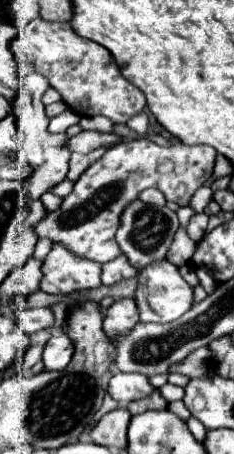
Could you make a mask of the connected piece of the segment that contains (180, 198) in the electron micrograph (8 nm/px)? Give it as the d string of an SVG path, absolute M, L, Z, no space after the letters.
M133 139L113 145L99 161L91 163L87 171L81 173L73 191L63 197L59 211L47 211L41 223L33 227L39 239L47 237L53 243L63 243L71 253L105 263L121 255L121 249L115 241L115 231L119 227L119 217L123 209L149 187L157 187L165 193L167 201L175 201L181 207L189 205L193 193L213 175L217 151L209 145L189 147L175 143L173 147L159 147L149 139Z

